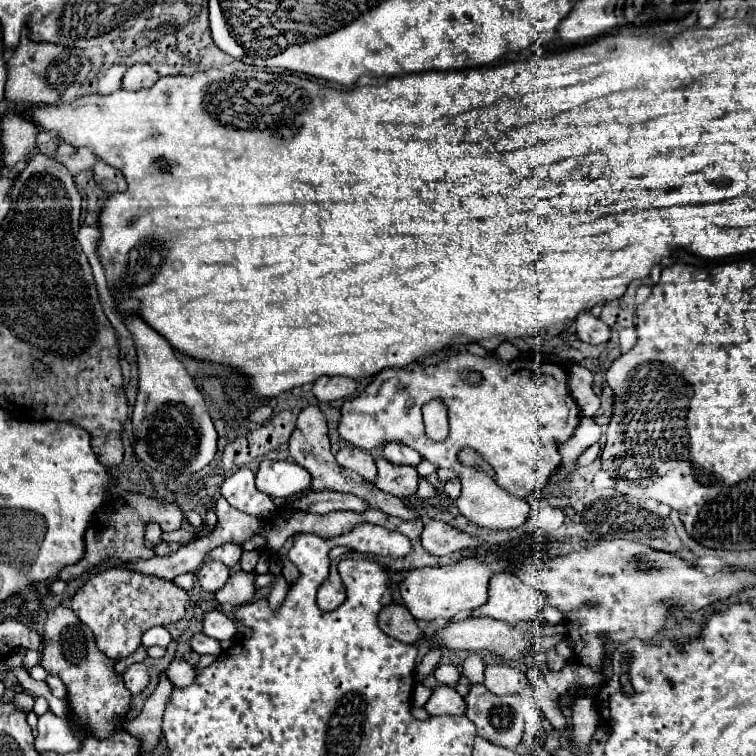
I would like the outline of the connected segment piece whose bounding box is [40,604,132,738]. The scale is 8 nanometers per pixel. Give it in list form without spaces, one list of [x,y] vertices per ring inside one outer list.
[[[64,604],[48,612],[44,624],[44,650],[40,666],[46,672],[62,678],[68,688],[72,718],[88,728],[92,736],[106,738],[108,734],[112,734],[112,730],[116,730],[112,718],[116,714],[124,716],[128,712],[132,694],[124,686],[122,676],[114,674],[114,662],[108,662],[108,658],[100,656],[100,650],[96,650],[96,642],[88,626],[84,626]]]

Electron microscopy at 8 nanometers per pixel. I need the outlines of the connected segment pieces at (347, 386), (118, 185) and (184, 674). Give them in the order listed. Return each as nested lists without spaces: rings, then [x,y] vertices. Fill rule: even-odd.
[[[322,376],[314,382],[314,396],[320,402],[346,400],[354,394],[356,382],[346,376]]]
[[[98,158],[98,162],[96,162],[96,166],[94,166],[94,180],[96,180],[96,184],[98,184],[104,192],[108,192],[108,194],[124,192],[124,190],[128,188],[124,174],[122,174],[120,170],[104,164],[100,158]]]
[[[172,658],[164,672],[166,672],[166,676],[174,688],[192,686],[192,682],[196,680],[196,670],[182,658]]]

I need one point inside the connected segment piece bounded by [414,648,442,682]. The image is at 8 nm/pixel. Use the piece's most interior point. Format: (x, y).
(431, 659)

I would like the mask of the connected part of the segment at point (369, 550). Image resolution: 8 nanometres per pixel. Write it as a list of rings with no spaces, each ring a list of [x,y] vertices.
[[[356,524],[348,534],[342,534],[338,546],[346,546],[358,554],[378,554],[402,558],[412,552],[410,540],[400,532],[390,532],[376,524]]]

